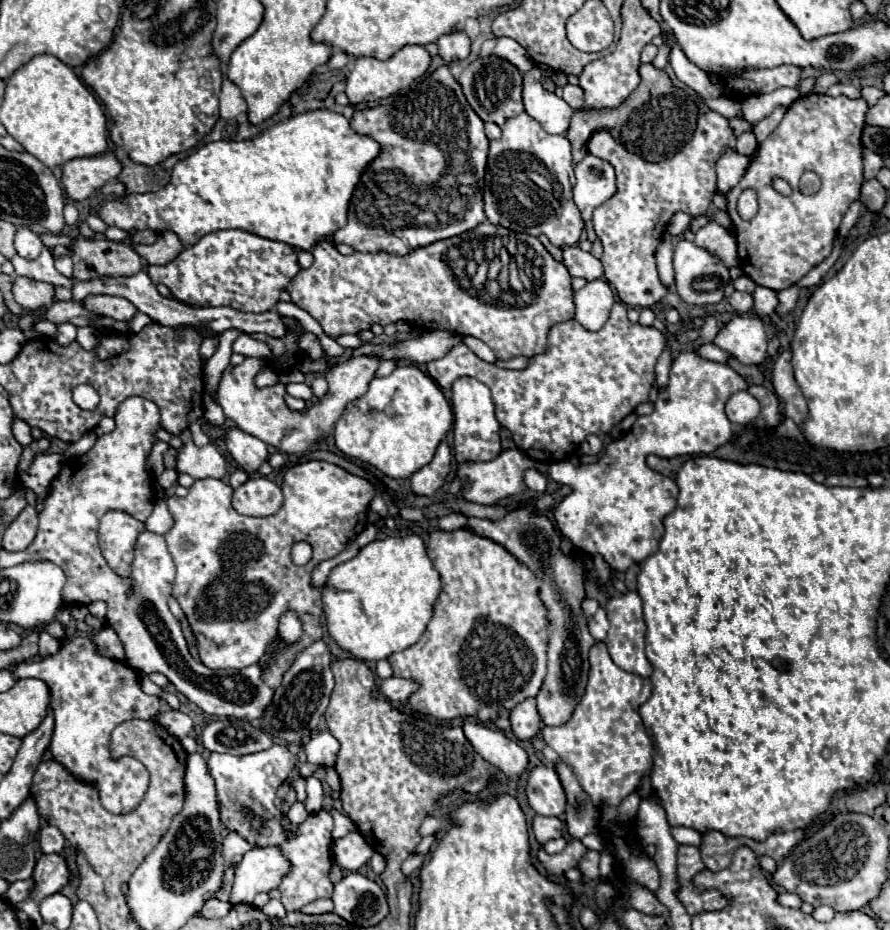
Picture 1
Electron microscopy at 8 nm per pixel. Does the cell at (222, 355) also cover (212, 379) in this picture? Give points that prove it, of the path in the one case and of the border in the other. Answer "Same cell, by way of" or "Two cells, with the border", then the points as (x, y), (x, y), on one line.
Same cell, by way of (214, 368)

